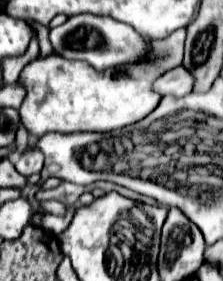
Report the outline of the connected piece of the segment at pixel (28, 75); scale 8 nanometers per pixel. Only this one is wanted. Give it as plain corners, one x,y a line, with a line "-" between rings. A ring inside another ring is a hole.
178,29
172,35
168,35
166,39
150,41
152,53
148,55
148,59
144,63
124,65
124,67
102,71
102,73
98,73
88,63
64,59
62,55
56,55
56,53
50,53
48,57
36,57
20,73
20,83
24,81
24,85
26,85
26,97
18,109
22,127
26,127
26,131
32,137
42,137
46,133
66,135
66,133
80,133
80,131
114,131
114,129
120,129
120,127
126,127
126,125
132,125
132,123
144,119
160,101
160,97
156,93
152,93
152,79
156,79
164,71
170,71
172,67
180,65
180,57
184,53
184,39
186,39
186,31

